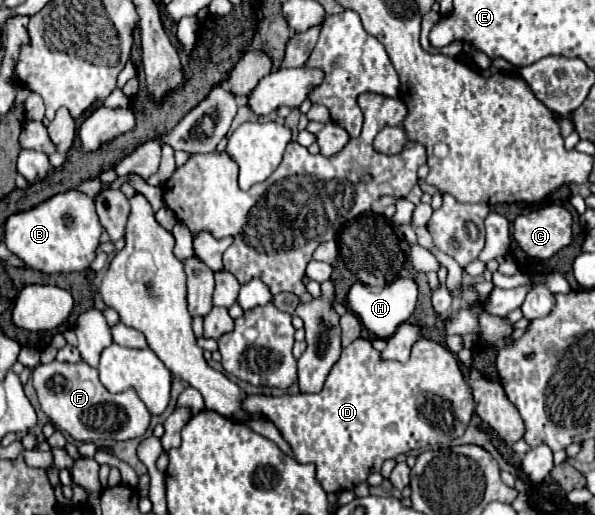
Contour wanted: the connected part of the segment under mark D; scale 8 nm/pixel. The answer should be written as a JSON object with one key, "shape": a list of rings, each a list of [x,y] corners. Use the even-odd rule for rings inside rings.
{"shape":[[[360,337],[343,348],[339,361],[329,371],[321,393],[283,397],[249,395],[247,401],[243,401],[243,407],[255,413],[267,413],[267,419],[275,423],[275,427],[283,433],[283,439],[291,445],[295,459],[299,463],[313,463],[319,485],[327,493],[339,493],[367,481],[373,467],[375,471],[381,471],[383,461],[395,459],[399,453],[459,439],[471,421],[473,397],[471,391],[467,391],[467,383],[455,355],[439,343],[419,339],[413,345],[409,361],[399,363],[383,361],[379,351],[371,347],[371,341]]]}

